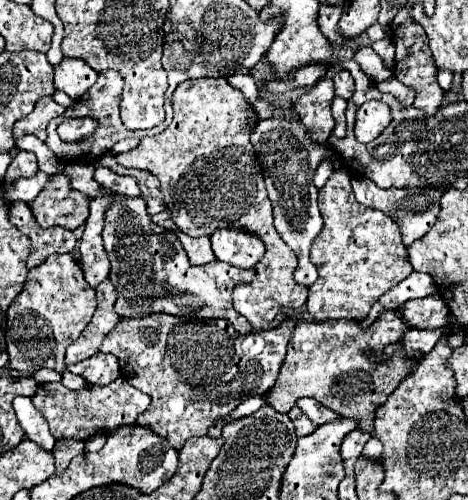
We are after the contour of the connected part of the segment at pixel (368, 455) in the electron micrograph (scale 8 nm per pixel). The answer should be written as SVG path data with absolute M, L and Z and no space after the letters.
M373 437L371 441L367 441L361 457L365 457L365 459L381 459L381 443L379 443L379 439Z

